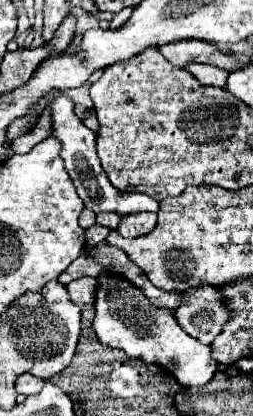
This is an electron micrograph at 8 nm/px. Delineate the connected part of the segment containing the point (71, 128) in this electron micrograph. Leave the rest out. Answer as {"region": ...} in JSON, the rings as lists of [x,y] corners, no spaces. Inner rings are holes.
{"region":[[[58,95],[52,101],[50,109],[52,109],[52,137],[56,137],[62,143],[60,157],[64,159],[64,167],[66,167],[80,199],[84,201],[86,209],[90,209],[94,213],[114,211],[120,215],[138,213],[138,211],[158,211],[160,204],[156,199],[152,199],[144,193],[120,193],[112,187],[112,183],[108,181],[108,177],[100,165],[100,157],[96,153],[96,135],[82,123],[82,119],[76,117],[74,101],[70,97]]]}

